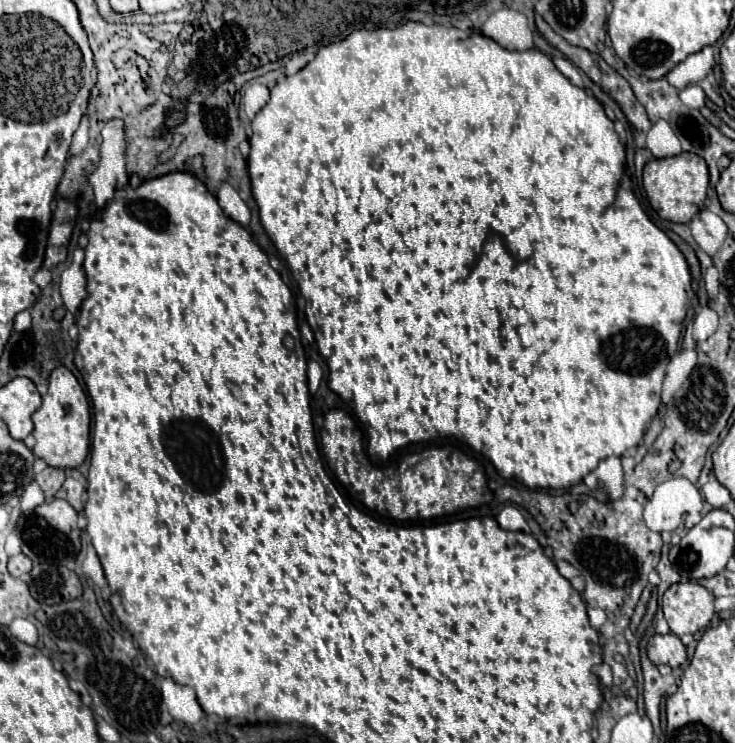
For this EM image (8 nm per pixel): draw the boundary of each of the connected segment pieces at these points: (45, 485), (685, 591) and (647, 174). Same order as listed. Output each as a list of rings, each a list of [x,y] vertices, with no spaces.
[[[47,466],[43,472],[39,472],[35,476],[35,480],[39,482],[39,486],[43,488],[47,500],[51,500],[55,496],[55,492],[61,488],[61,484],[65,482],[65,472],[61,468],[51,468]]]
[[[679,582],[667,588],[661,600],[665,620],[673,634],[695,634],[701,628],[707,628],[715,608],[715,596],[695,582]]]
[[[683,152],[671,158],[655,158],[649,160],[643,168],[643,188],[651,206],[661,218],[671,222],[687,224],[699,210],[703,210],[707,198],[707,186],[709,186],[707,164],[703,162],[703,158],[691,152]]]

